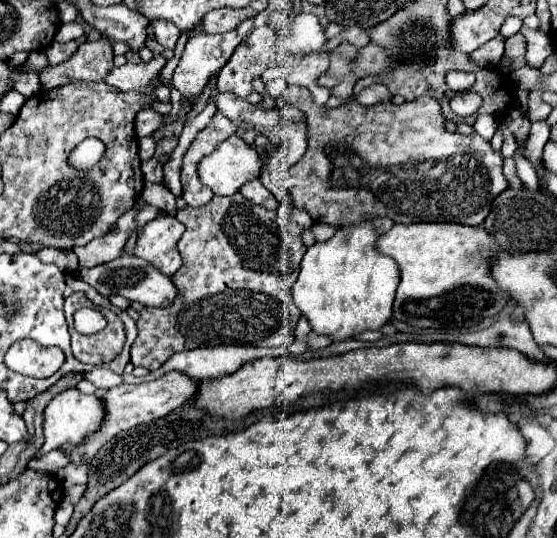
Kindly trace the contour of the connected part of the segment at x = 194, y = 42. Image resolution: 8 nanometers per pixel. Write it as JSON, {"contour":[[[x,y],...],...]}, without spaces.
{"contour":[[[254,20],[250,22],[242,22],[242,26],[238,26],[238,30],[226,32],[226,34],[218,34],[218,36],[208,36],[208,34],[194,34],[184,48],[184,54],[180,58],[180,64],[174,72],[174,86],[180,90],[182,94],[182,106],[186,108],[188,104],[192,104],[204,90],[206,82],[210,76],[218,74],[218,70],[230,60],[232,52],[236,50],[236,46],[242,42],[242,38],[246,38],[246,34],[250,34],[250,28],[254,26]]]}

